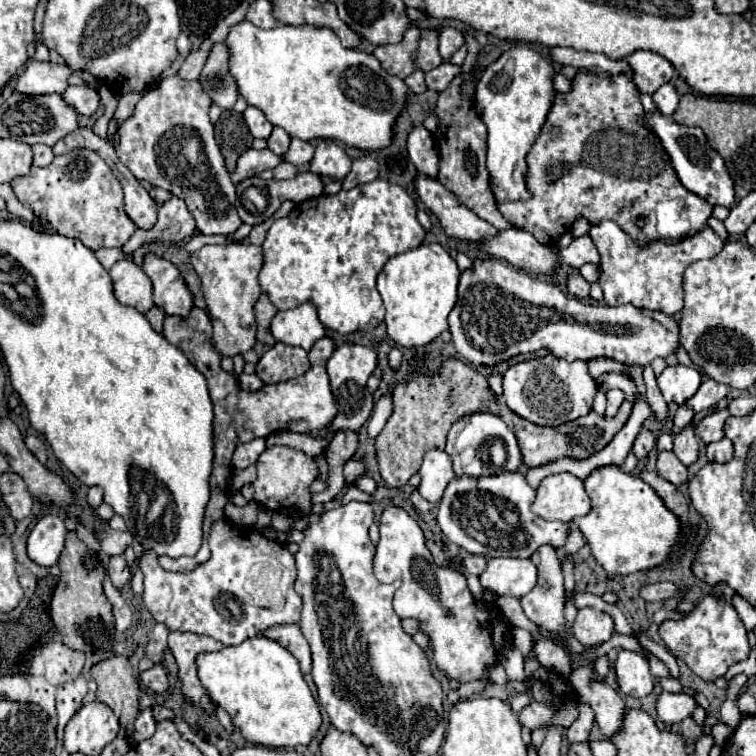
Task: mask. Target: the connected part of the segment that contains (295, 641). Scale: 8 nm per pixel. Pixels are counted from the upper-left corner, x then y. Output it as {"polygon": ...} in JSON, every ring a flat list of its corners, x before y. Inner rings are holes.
{"polygon":[[287,624,287,626,275,626,265,632,267,638,279,642,283,648,287,648,299,662,301,672,307,674,311,672,311,650,307,640,301,634,301,628,297,624]]}

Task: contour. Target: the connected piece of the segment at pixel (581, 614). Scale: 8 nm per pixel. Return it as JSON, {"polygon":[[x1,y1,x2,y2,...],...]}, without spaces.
{"polygon":[[581,608,577,612,575,624,571,628,571,634,583,644,583,646,597,646,611,638,615,626,609,614,595,610,595,608]]}

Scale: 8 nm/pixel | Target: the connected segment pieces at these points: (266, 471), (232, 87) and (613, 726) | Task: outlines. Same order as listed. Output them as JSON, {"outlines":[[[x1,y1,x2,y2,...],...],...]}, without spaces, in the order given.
{"outlines":[[[269,446,257,460,257,480,253,482,255,500,271,512,289,508,289,510,299,510,303,516,311,516,313,494,309,492,309,486,317,478,319,478,319,468,311,456,289,446]],[[225,42,213,44,209,58,201,70,199,84,215,106,225,110,233,108,239,96,239,88,229,72,229,48]],[[577,664,571,672,569,682,579,698,579,702,589,704,595,710,595,722,599,724,605,738,613,738,623,728,625,702,621,696,603,682,593,680,593,668,587,664]]]}

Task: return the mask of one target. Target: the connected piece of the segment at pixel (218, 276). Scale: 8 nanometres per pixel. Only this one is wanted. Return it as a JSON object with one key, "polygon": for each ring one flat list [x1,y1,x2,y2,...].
{"polygon":[[249,242,225,244,225,246,203,246,191,254,191,266,201,278,201,290,209,306,209,318,213,322,213,344,223,356,245,354,255,346,255,314,253,304,261,296,257,274,263,266,261,246]]}

